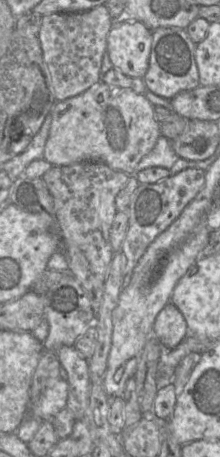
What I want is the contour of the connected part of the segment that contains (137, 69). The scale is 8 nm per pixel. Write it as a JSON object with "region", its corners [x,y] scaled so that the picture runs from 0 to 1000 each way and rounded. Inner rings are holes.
{"region":[[[564,46],[536,59],[505,59],[486,79],[486,116],[514,149],[586,168],[650,171],[673,153],[691,96],[691,68],[632,46]]]}

